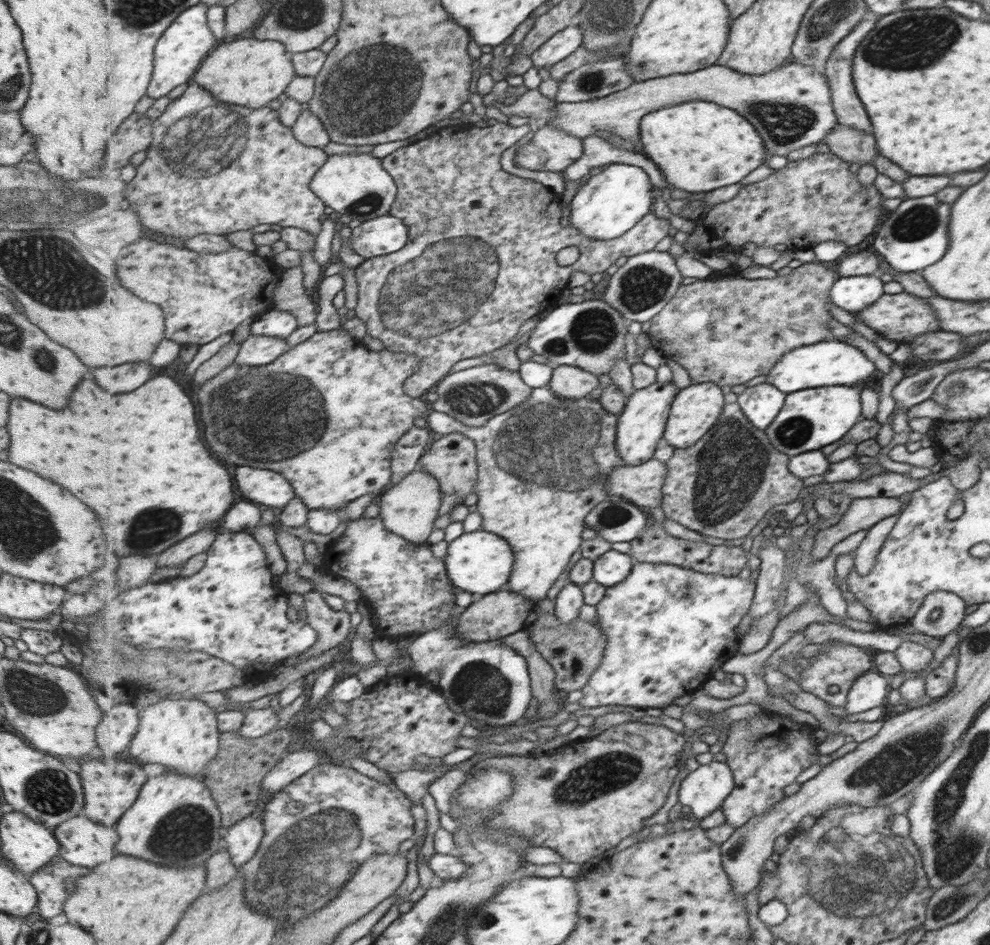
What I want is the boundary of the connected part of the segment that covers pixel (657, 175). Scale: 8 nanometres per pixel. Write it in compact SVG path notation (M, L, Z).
M591 135L583 138L583 156L563 170L563 175L568 180L579 180L587 176L593 168L603 164L630 164L644 168L649 174L652 184L663 190L668 184L666 176L656 162L653 162L647 154L641 150L617 148L613 142Z

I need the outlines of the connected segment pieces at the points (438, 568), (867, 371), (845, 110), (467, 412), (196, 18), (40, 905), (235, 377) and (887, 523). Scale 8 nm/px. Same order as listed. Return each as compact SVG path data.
M379 515L376 518L361 518L349 521L348 527L342 535L333 540L330 544L329 560L330 569L338 577L348 578L353 584L357 584L370 605L378 615L378 627L381 634L385 636L401 636L418 632L420 635L433 629L444 628L448 618L459 612L459 607L455 604L457 594L461 593L448 575L446 561L433 555L429 544L411 542L394 532L391 532L381 520Z
M829 338L817 344L800 346L786 352L773 365L766 382L780 389L781 392L789 394L796 390L815 388L815 386L853 386L855 382L861 382L867 376L871 376L873 370L875 366L856 347Z
M861 19L861 22L856 24L856 27L852 29L852 32L849 32L849 35L845 36L844 39L836 45L835 50L828 56L828 60L824 66L823 75L827 78L832 93L833 109L836 112L837 122L844 124L853 130L863 131L869 128L867 114L865 114L865 110L863 110L863 106L861 106L861 102L857 100L857 96L855 96L855 91L853 90L852 58L855 49L861 44L861 40L864 40L865 36L873 30L873 26L876 26L875 19Z
M496 363L477 365L451 373L443 382L437 384L437 388L433 388L441 396L445 396L445 401L453 410L451 416L472 427L483 426L494 415L502 415L525 404L533 389L523 380L520 371L509 370Z
M197 4L182 12L173 22L172 27L161 36L161 44L157 44L157 56L155 58L155 76L153 84L149 86L149 96L152 100L167 96L173 88L191 83L196 76L201 63L219 46L219 41L209 28L207 4Z
M53 858L49 864L41 866L31 878L31 886L37 890L37 906L39 916L53 918L61 912L63 900L73 892L77 876L87 874L85 868L77 868L67 864L61 858Z
M339 328L335 330L317 332L309 340L291 347L284 355L279 356L271 364L254 367L249 365L230 364L223 372L211 380L199 386L199 402L201 402L201 422L205 424L205 438L209 440L209 446L225 460L227 464L237 466L253 466L253 468L265 468L279 472L287 477L296 496L299 497L310 510L333 510L340 511L353 500L367 494L379 494L389 489L393 479L393 452L400 443L400 438L415 426L415 418L419 418L431 412L430 404L405 392L404 384L413 373L419 370L422 358L416 354L403 354L383 349L381 351L369 350L359 339L353 338L347 330Z
M892 515L883 520L879 520L873 527L867 530L866 535L854 551L854 570L861 578L872 569L877 551L882 547L888 532L893 528L898 516Z

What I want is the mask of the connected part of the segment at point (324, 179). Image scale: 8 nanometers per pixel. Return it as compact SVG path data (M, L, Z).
M345 153L331 155L311 182L313 192L340 216L341 220L353 218L361 223L391 214L396 202L396 180L384 167L382 159L370 153Z

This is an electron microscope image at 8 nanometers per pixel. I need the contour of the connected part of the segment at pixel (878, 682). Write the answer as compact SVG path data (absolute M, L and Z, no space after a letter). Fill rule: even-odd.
M874 668L863 672L849 688L843 710L846 714L859 714L875 706L886 707L888 683L889 678Z

